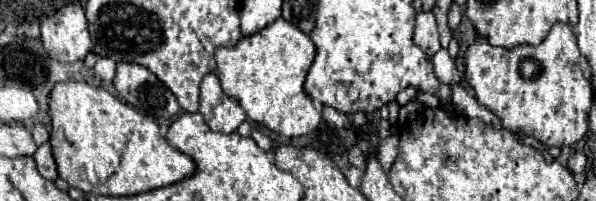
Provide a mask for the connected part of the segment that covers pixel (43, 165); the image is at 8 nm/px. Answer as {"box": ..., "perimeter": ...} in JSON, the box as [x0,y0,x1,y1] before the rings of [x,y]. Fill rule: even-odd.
{"box":[33,144,59,180],"perimeter":[[[41,144],[41,146],[37,148],[37,152],[35,152],[33,158],[35,158],[37,170],[39,170],[39,174],[41,174],[43,178],[47,178],[47,180],[57,180],[57,178],[59,178],[51,144]]]}

